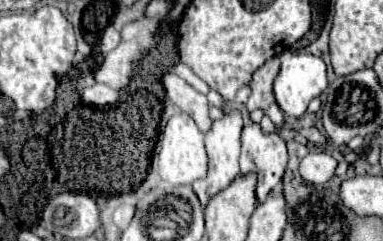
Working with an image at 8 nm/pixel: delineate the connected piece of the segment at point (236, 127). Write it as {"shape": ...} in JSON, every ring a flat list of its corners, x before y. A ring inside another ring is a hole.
{"shape":[[228,110,222,114,220,120,214,120,210,130,204,134,206,152,210,156,210,168,204,180,196,180,196,184,192,184,202,204,206,204,216,192,220,192,220,188,226,188,240,172,240,130,240,110]]}

